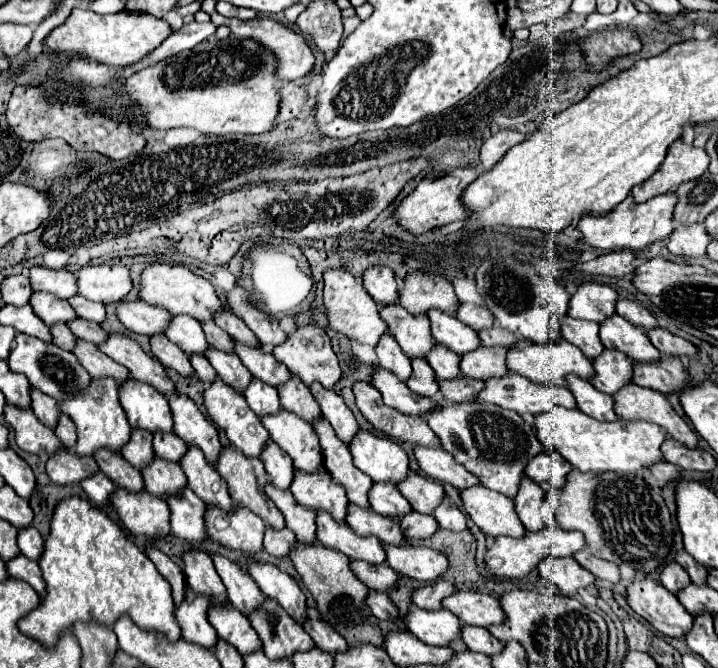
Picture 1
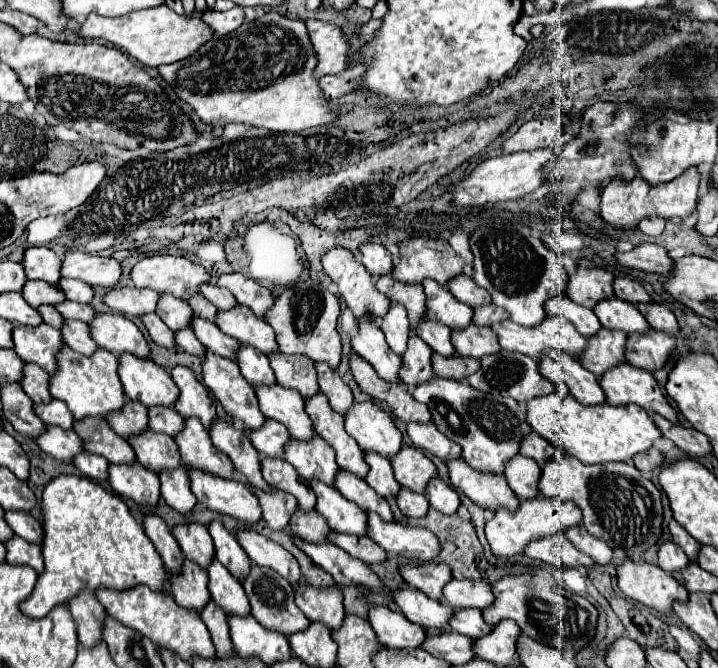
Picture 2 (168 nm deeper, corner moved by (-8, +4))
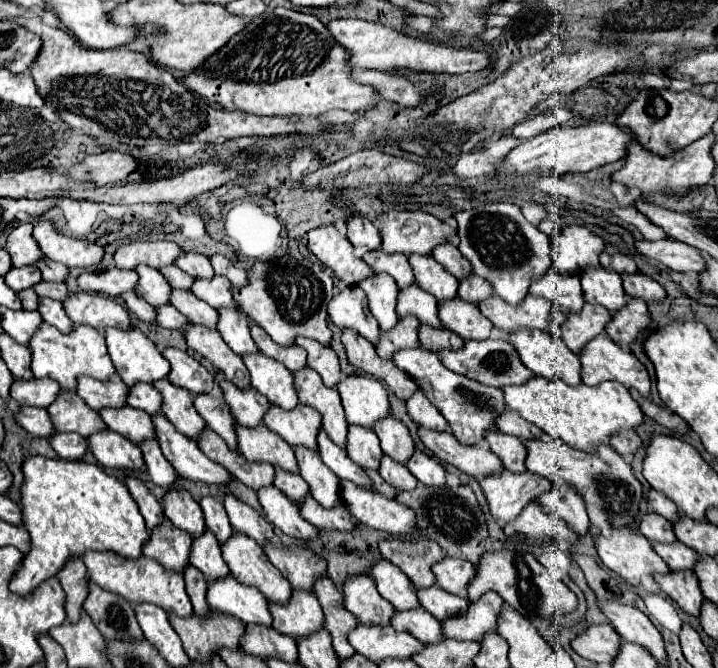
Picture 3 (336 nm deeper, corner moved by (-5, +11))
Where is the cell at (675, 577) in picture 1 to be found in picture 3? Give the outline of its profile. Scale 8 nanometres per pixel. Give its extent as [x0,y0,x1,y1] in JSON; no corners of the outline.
[639,513,677,543]

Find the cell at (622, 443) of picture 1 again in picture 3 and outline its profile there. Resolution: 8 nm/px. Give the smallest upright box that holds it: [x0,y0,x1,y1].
[503,377,645,453]

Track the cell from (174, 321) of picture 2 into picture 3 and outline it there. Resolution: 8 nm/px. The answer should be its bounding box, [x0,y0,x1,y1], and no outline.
[135,265,171,307]

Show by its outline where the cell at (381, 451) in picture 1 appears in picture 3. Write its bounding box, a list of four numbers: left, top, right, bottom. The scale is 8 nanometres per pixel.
[337,377,391,429]

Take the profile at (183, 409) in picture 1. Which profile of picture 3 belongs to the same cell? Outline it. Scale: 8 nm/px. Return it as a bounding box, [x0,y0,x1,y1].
[163,349,215,395]

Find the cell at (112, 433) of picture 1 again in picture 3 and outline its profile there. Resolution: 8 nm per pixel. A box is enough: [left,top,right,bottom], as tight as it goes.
[31,323,115,391]

